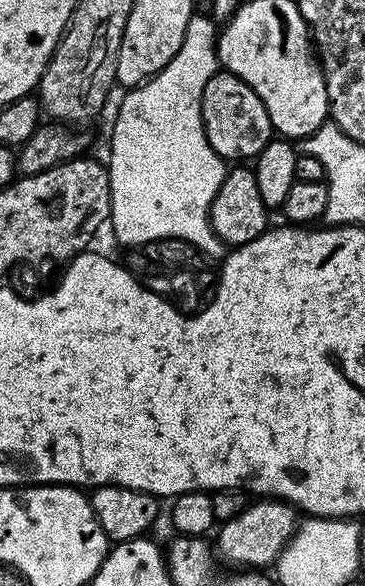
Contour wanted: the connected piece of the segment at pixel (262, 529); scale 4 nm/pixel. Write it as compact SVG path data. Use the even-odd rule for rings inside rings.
M253 500L246 510L239 512L239 516L224 523L220 527L221 531L216 531L215 550L220 561L222 558L223 561L230 562L233 568L272 567L285 545L297 533L298 525L298 511L290 503L284 500Z

